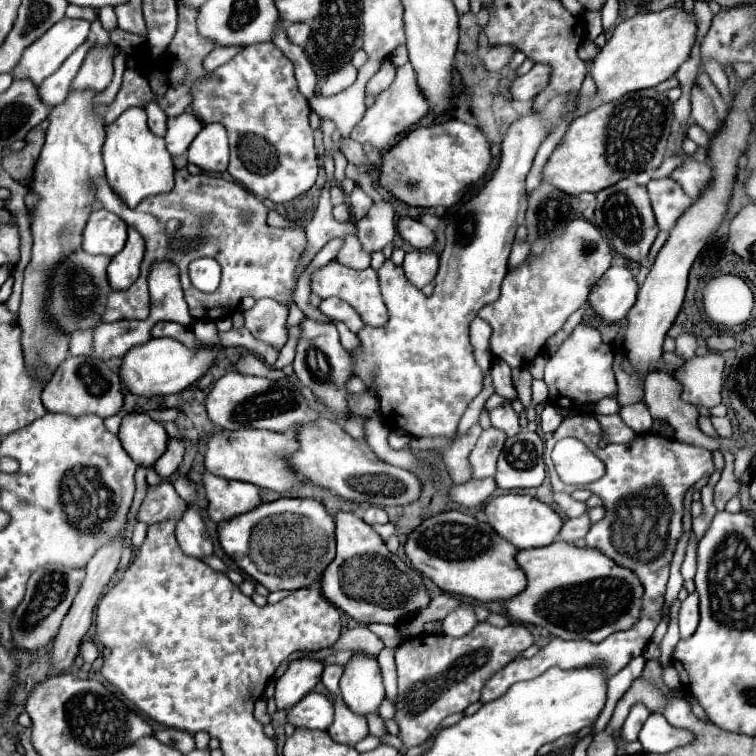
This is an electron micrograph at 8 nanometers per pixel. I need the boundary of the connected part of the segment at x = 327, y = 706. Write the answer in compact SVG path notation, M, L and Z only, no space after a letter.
M309 693L287 711L287 723L295 729L327 729L333 723L333 703L321 693Z

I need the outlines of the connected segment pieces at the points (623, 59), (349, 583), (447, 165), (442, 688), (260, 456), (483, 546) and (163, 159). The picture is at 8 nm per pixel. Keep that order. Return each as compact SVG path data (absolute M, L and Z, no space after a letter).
M671 5L651 15L637 13L635 17L619 23L613 31L613 37L599 51L591 67L599 99L605 103L619 99L631 91L657 87L665 79L673 77L675 71L689 59L695 41L697 41L695 13L685 11L685 7L677 5Z
M337 511L335 541L337 555L321 577L321 591L349 617L365 625L395 625L403 617L429 605L429 591L425 589L421 575L411 565L405 565L397 555L391 555L381 537L361 517L351 511Z
M451 119L445 123L417 127L415 131L405 135L397 145L383 151L381 165L379 165L379 183L395 199L399 199L411 207L423 207L423 209L443 207L443 209L447 209L465 195L469 185L477 183L485 175L485 171L489 169L489 161L491 161L491 151L489 151L489 143L487 143L485 135L475 125L467 125L463 121Z
M479 623L475 631L459 639L447 635L417 635L405 639L395 651L399 675L395 721L399 723L399 737L405 749L421 745L447 715L463 713L471 703L479 701L485 681L531 645L533 637L523 625L493 627L489 623Z
M239 429L239 431L219 431L213 433L207 441L205 451L205 469L223 479L239 479L253 483L261 489L271 491L287 491L297 481L291 477L291 469L287 467L287 455L295 451L293 437L275 431L259 431L259 429Z
M445 511L425 519L405 541L405 555L411 565L429 577L441 591L471 597L475 601L505 601L525 587L525 577L515 563L517 549L501 539L485 521L461 511Z
M133 107L123 111L111 125L105 129L105 145L103 145L103 161L105 161L105 177L113 193L129 207L135 209L143 199L151 195L169 193L175 185L173 175L173 159L165 147L165 141L151 135L147 127L145 109Z

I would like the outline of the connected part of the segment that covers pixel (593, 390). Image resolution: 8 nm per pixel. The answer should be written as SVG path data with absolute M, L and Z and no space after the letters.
M579 325L573 329L573 333L567 337L567 341L563 341L563 345L551 355L551 359L545 365L545 383L549 387L549 401L555 403L557 407L575 407L575 405L583 405L583 403L597 403L603 397L615 397L617 395L617 383L615 383L615 375L613 375L613 351L609 351L607 345L607 353L597 353L601 347L601 335L597 329L587 327L587 325Z

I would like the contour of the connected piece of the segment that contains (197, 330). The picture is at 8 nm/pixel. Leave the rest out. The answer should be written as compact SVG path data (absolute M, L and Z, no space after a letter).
M201 319L201 321L195 321L193 323L193 333L195 337L207 345L207 347L213 347L213 345L219 345L219 335L217 335L217 327L215 327L215 321L207 321L207 319Z

